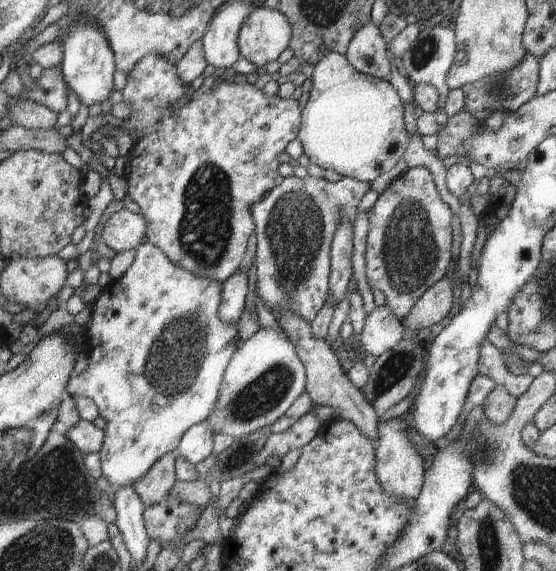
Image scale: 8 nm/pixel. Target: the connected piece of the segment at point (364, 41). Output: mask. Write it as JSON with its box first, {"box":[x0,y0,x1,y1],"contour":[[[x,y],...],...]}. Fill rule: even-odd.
{"box":[346,22,392,81],"contour":[[[371,22],[353,36],[346,58],[355,71],[388,81],[392,70],[387,58],[388,48],[379,27]]]}

